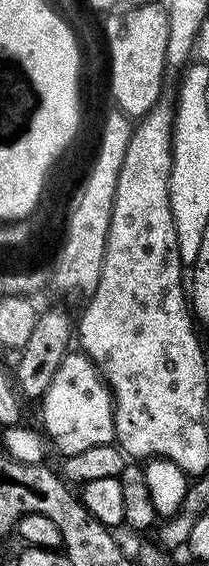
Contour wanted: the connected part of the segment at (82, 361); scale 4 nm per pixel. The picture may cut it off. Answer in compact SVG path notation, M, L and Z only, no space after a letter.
M69 352L66 355L59 364L50 387L39 399L40 425L43 427L44 437L61 456L75 456L75 452L83 452L86 448L96 448L98 444L114 441L113 395L97 373L95 363L84 352L76 353Z

